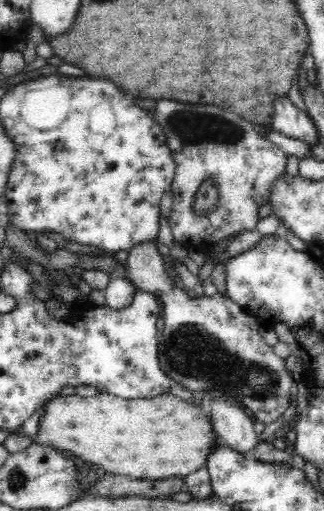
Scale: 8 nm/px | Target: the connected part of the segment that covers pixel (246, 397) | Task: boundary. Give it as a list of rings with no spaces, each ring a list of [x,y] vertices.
[[[141,243],[134,246],[123,264],[123,278],[131,281],[137,291],[154,293],[163,308],[165,326],[158,340],[158,361],[163,373],[172,382],[177,382],[188,392],[207,392],[208,396],[219,395],[229,398],[233,404],[241,406],[255,416],[255,421],[268,425],[282,418],[290,407],[290,390],[294,379],[285,367],[285,360],[275,355],[271,347],[263,342],[257,330],[262,324],[243,307],[225,295],[195,297],[189,299],[187,292],[172,281],[163,267],[163,257],[155,243]]]

